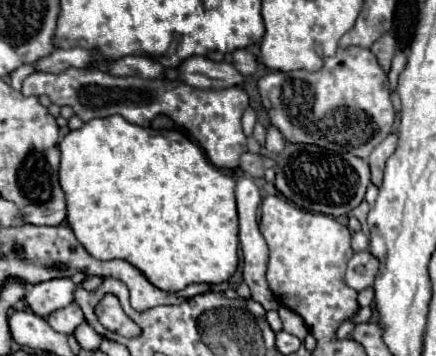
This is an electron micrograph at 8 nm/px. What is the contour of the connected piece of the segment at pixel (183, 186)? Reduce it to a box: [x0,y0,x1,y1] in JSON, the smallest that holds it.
[59,114,239,292]

